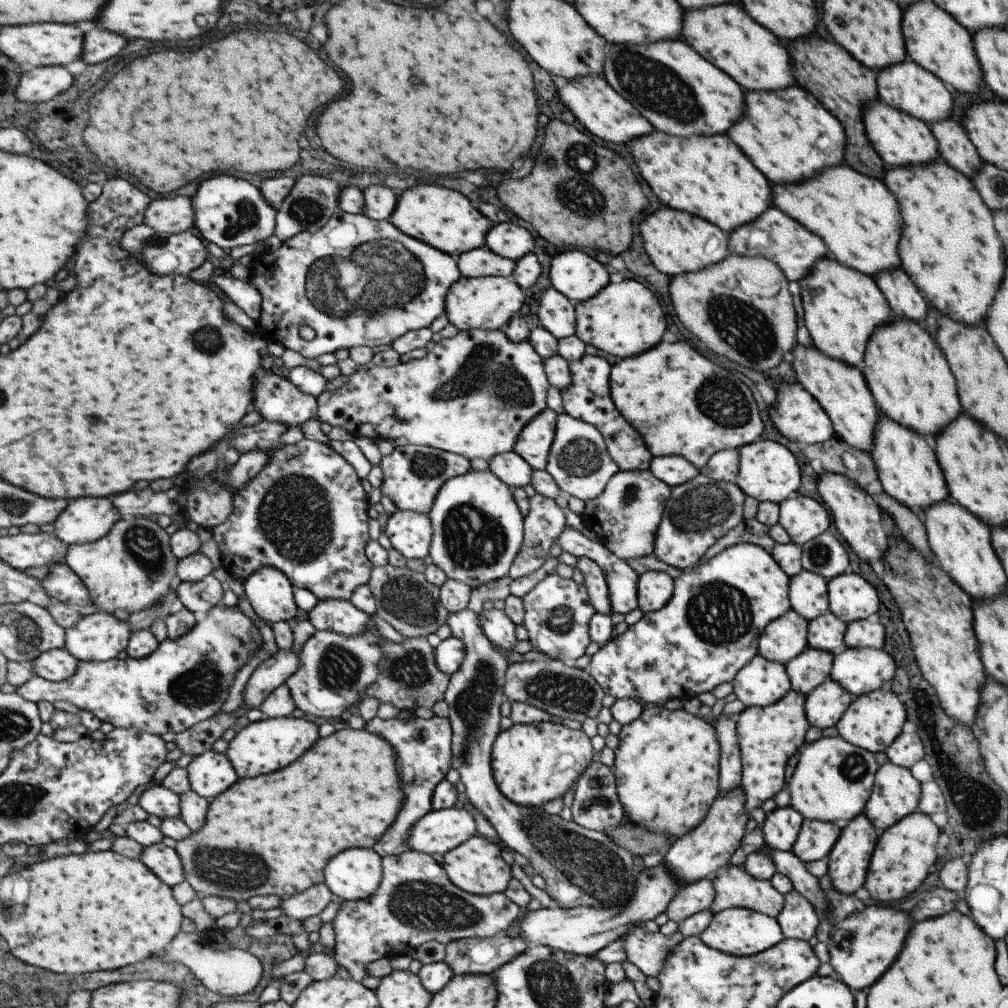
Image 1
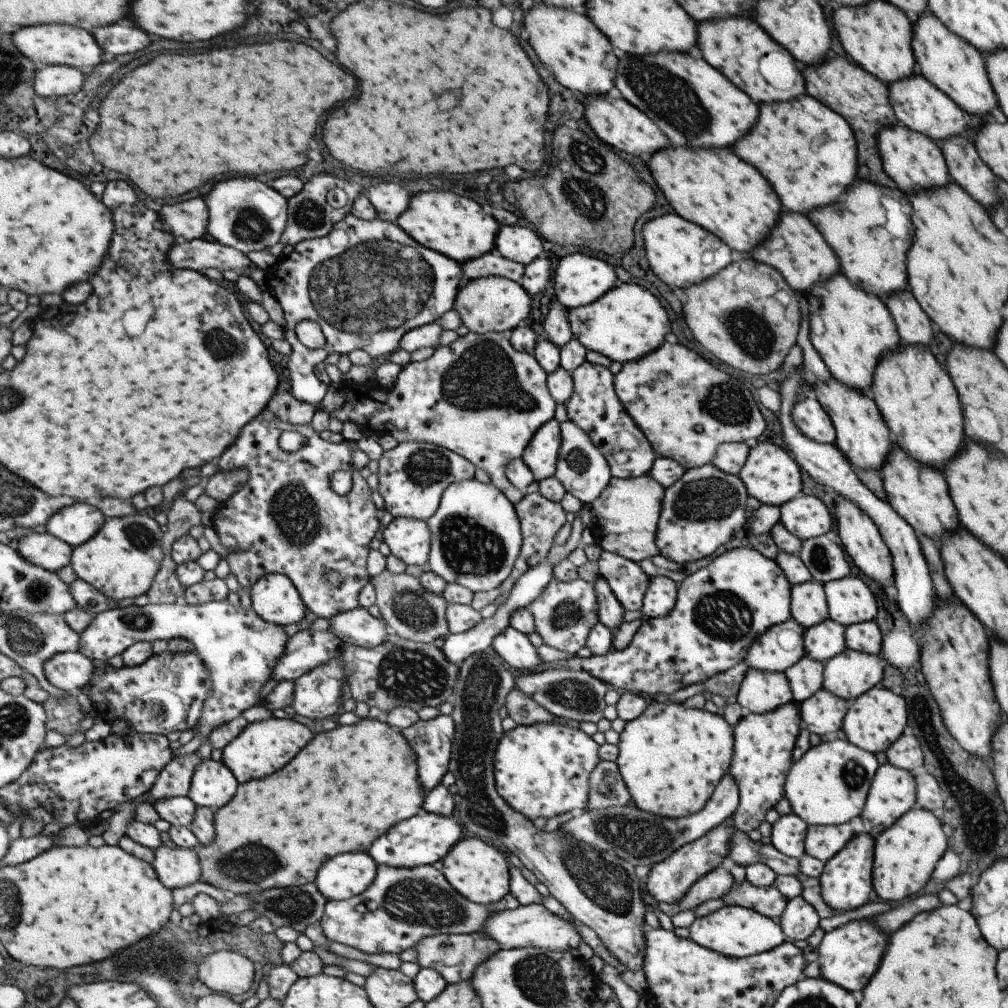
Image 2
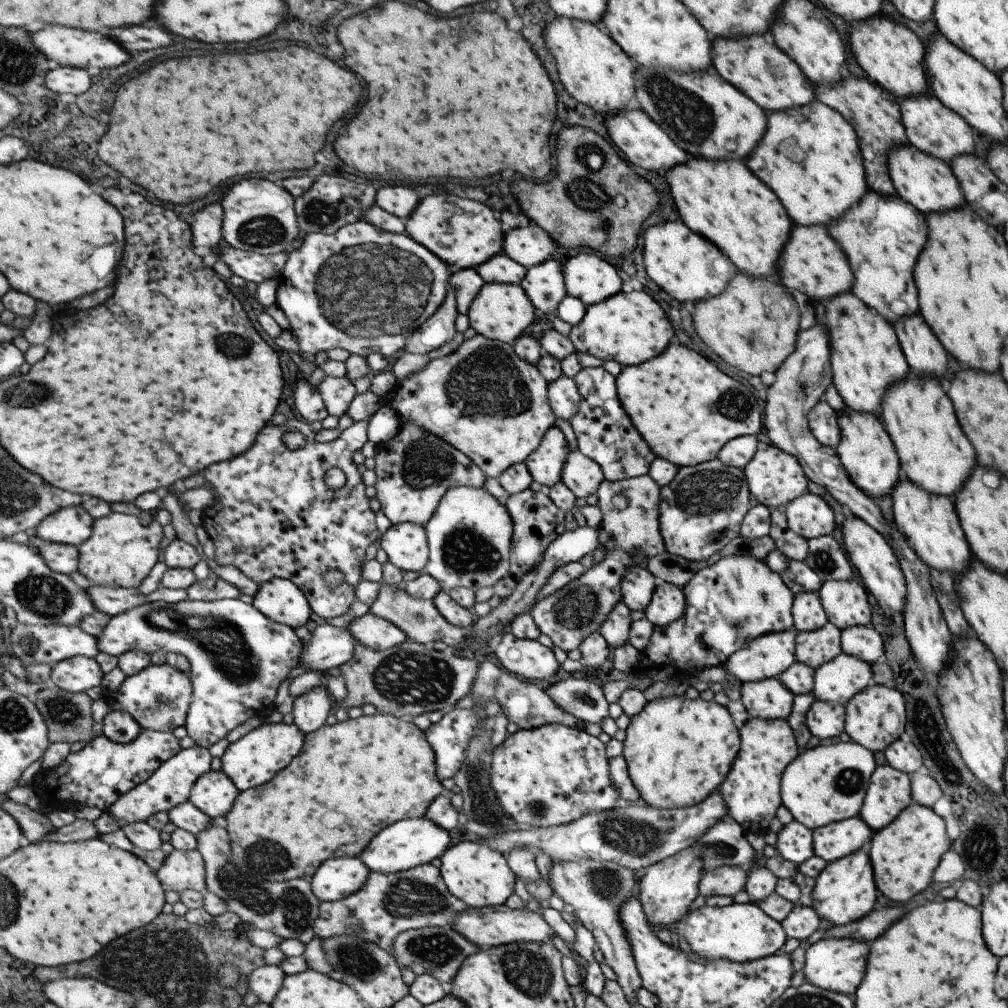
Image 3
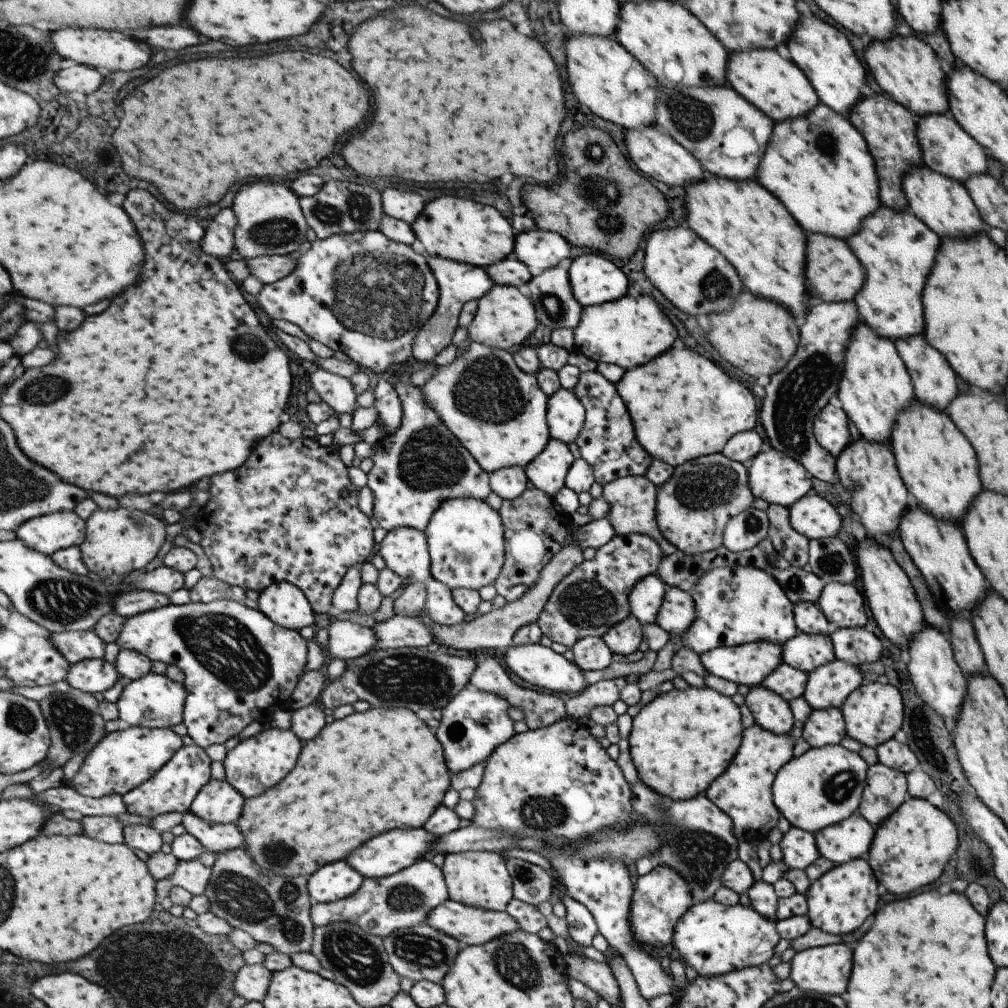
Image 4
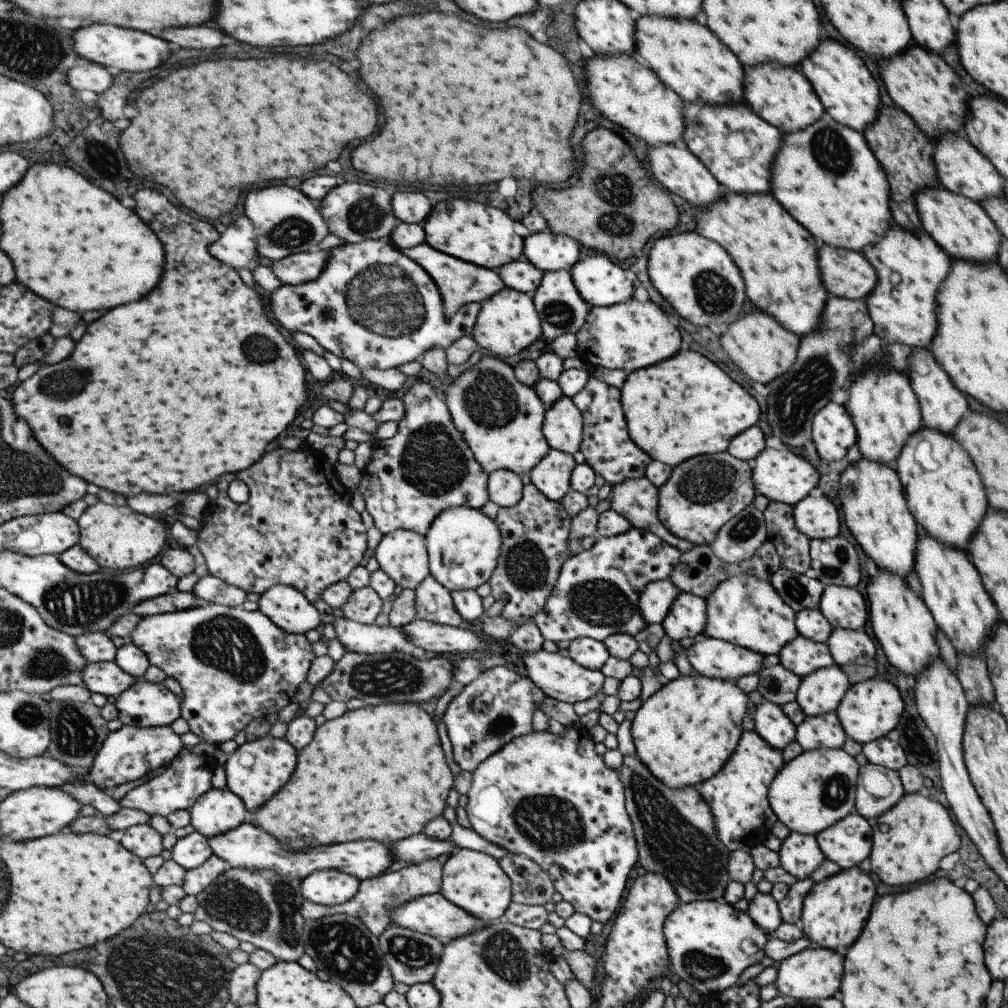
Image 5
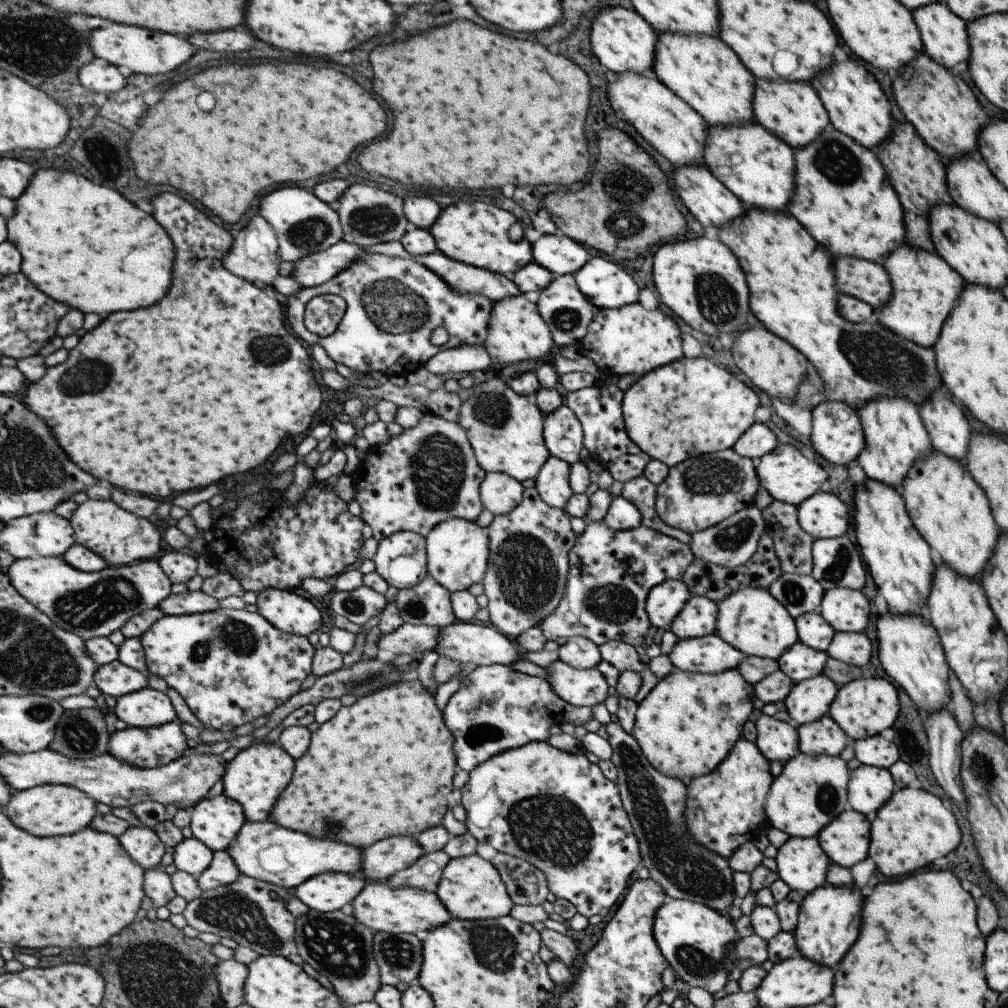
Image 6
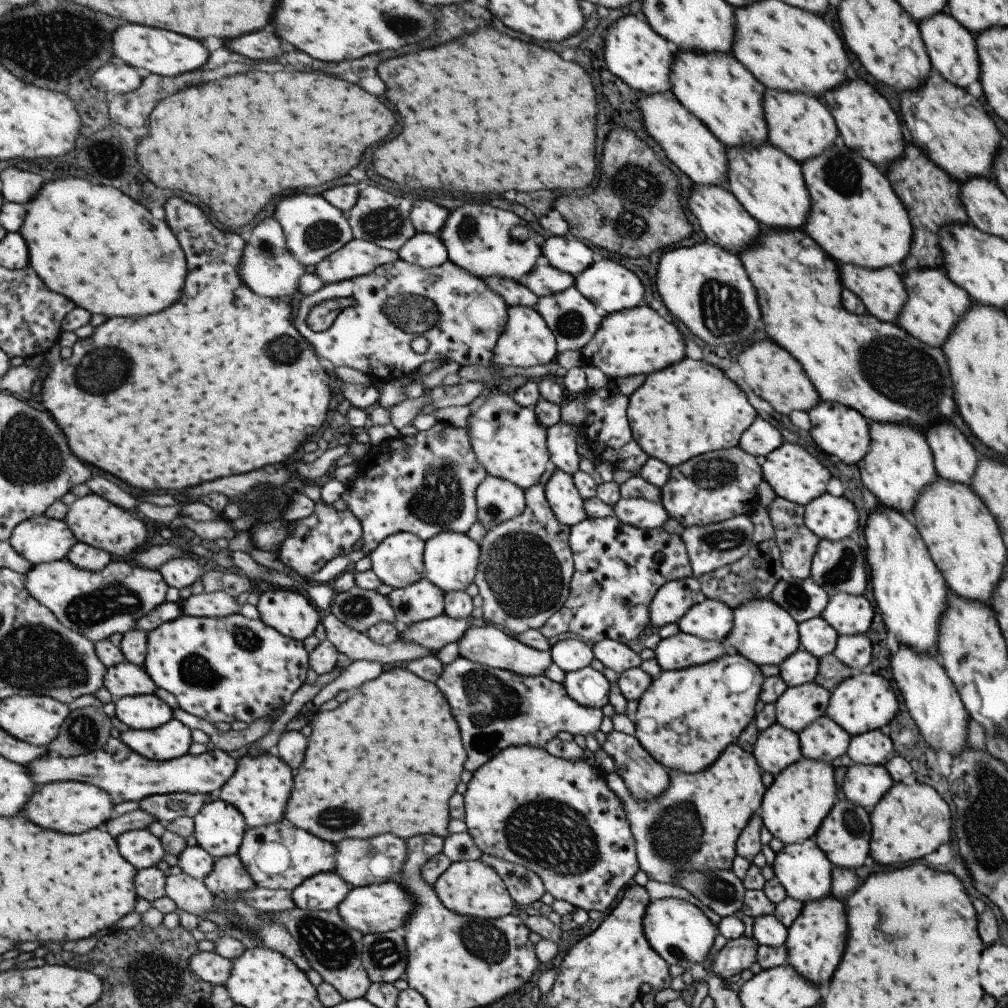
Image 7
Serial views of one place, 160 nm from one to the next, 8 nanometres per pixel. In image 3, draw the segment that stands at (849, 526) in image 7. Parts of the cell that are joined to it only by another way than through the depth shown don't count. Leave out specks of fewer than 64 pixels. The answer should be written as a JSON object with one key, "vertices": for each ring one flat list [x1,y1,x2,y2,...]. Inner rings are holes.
{"vertices":[[806,491,783,506,787,528,804,539,831,535,835,520,831,508,819,497]]}

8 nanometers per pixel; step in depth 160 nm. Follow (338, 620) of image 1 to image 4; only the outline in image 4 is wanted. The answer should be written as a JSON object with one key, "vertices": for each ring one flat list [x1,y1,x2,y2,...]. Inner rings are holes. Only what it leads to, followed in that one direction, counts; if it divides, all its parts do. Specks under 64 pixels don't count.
{"vertices":[[393,615,385,621,374,623,373,634,377,649,396,649,397,647,419,648,434,642,428,628,415,617]]}

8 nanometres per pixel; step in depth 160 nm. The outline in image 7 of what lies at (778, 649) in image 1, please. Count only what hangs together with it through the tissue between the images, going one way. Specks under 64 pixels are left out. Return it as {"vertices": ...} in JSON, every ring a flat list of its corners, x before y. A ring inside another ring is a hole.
{"vertices":[[679,631,666,639,659,639,654,657,663,671,686,669,708,663,725,655,720,640,703,640]]}

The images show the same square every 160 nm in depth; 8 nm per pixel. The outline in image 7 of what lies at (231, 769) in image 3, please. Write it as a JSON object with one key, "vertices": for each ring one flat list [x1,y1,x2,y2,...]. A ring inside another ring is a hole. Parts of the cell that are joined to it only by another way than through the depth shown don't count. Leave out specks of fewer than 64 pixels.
{"vertices":[[274,750,254,757,246,754,238,759,236,773,219,790,218,797,244,813,249,828,281,823,286,818,286,808,294,792,294,773,291,765]]}

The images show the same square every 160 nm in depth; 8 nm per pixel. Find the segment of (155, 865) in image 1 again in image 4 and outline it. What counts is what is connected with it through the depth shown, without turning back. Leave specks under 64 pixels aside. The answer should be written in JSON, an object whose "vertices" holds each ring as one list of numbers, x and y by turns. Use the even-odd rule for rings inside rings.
{"vertices":[[206,850,201,856,188,861,179,861,178,867,169,878,157,880,157,903,169,896,172,887,186,888,194,896,206,892,214,871,216,854]]}

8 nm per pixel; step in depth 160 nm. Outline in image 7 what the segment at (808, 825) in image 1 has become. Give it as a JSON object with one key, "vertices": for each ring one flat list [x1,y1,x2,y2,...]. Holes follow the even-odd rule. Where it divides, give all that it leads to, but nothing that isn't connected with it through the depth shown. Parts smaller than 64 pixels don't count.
{"vertices":[[837,800,830,808,813,838,819,850,825,853,832,866,856,869,863,865,863,861,868,857,870,841,870,818,868,813,869,811,866,811,863,807,855,806,847,800]]}

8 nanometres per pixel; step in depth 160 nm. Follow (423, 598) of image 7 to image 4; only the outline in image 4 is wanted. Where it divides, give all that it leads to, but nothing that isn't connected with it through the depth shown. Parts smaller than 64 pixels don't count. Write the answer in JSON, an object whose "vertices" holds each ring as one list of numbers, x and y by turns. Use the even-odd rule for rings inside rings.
{"vertices":[[433,577,424,581,426,586,423,612,437,624,449,626,464,621,465,613,452,601,450,589]]}

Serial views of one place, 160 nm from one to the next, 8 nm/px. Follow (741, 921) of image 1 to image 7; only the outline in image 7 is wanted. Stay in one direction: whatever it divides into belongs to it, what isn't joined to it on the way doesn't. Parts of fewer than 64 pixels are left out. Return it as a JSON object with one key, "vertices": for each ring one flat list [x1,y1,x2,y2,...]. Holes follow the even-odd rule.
{"vertices":[[677,898,652,900,647,904,641,920,643,936,647,944,668,965,676,965,689,971,693,964,707,965,720,943,717,926,713,926,707,916,689,902]]}

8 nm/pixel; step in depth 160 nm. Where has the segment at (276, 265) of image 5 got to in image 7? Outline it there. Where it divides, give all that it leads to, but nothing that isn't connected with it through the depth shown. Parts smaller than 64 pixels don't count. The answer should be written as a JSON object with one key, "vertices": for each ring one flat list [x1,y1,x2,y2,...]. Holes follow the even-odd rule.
{"vertices":[[351,238,333,255,315,266,317,273,325,284,347,280,368,273,376,266,390,263,398,258,398,253,378,247,372,242]]}

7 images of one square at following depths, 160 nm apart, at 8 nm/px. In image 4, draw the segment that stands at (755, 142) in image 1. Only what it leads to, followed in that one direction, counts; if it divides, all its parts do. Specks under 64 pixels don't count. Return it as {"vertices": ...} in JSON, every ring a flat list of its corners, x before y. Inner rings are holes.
{"vertices":[[821,101,807,114,773,126,755,178,787,208,803,232,821,232,841,240,857,232,861,218,876,211,880,204,874,160,865,140,847,117,832,111],[783,146,793,160,783,156]]}

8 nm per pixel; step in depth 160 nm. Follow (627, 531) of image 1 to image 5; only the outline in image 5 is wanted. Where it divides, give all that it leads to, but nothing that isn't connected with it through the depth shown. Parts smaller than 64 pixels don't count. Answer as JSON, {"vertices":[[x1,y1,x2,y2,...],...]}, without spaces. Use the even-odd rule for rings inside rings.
{"vertices":[[647,477,625,479,622,483,610,485,606,499,609,502,609,509,623,516,631,527,652,532,680,553,695,546,686,540,673,536,659,522,656,509,658,489,647,480]]}

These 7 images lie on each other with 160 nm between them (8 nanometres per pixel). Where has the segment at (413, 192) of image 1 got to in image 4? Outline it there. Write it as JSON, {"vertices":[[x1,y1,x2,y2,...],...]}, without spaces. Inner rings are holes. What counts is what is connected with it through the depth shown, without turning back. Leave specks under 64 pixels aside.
{"vertices":[[437,196,425,204,410,227,429,257,459,261,474,267,484,268,509,257,514,247,515,232,508,219,501,217,491,206,481,206,477,202,455,196]]}

